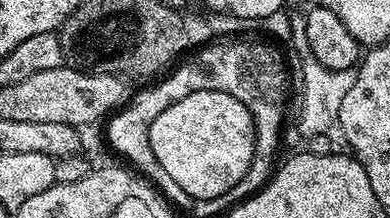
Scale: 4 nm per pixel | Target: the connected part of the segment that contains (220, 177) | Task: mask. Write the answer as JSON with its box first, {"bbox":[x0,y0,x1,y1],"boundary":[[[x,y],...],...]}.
{"bbox":[150,93,254,201],"boundary":[[[188,93],[188,97],[176,101],[176,105],[168,105],[168,109],[152,121],[150,144],[152,153],[156,153],[156,161],[160,161],[167,178],[179,187],[183,196],[191,195],[195,201],[215,199],[231,194],[235,190],[233,187],[245,180],[254,160],[254,122],[244,101],[236,101],[236,97],[228,93]]]}

